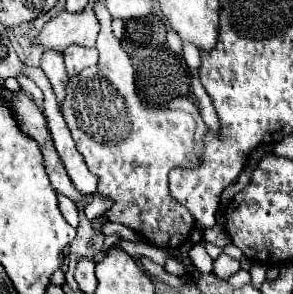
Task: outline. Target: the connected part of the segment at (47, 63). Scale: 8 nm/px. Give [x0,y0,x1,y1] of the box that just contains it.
[42,51,68,105]

